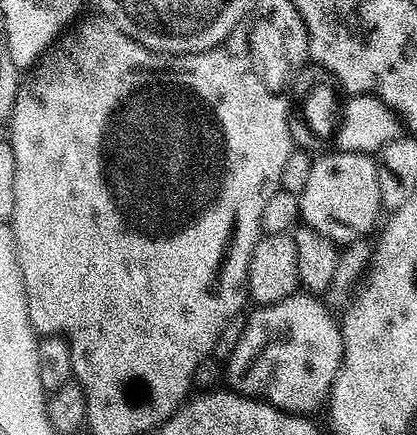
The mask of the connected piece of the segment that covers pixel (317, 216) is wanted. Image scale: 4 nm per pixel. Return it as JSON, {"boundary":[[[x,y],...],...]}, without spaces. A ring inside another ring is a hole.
{"boundary":[[[334,149],[332,153],[313,159],[311,176],[299,195],[301,222],[315,228],[315,232],[323,232],[323,236],[327,236],[327,240],[332,242],[338,244],[359,242],[369,236],[365,234],[374,233],[383,214],[377,164],[368,154],[343,152],[338,149]]]}

